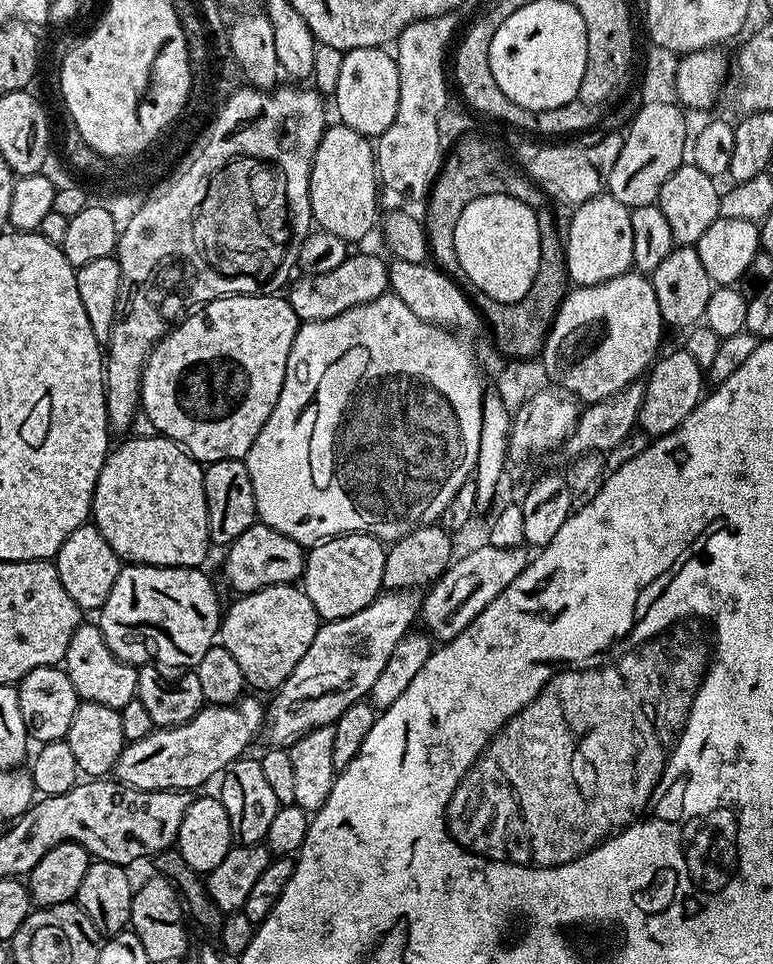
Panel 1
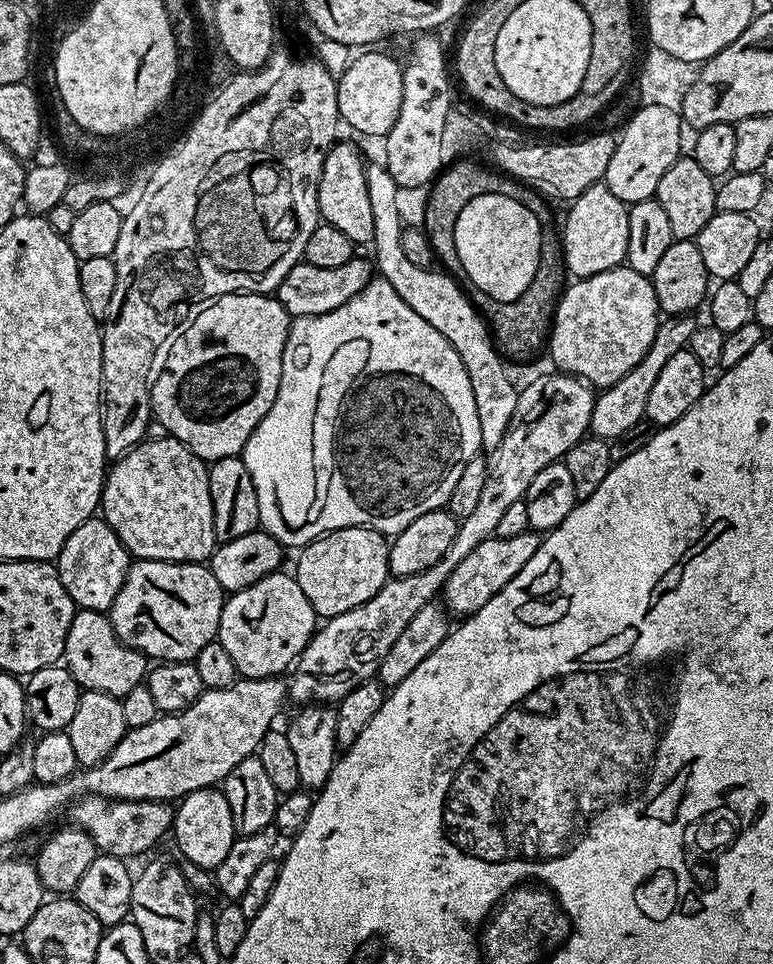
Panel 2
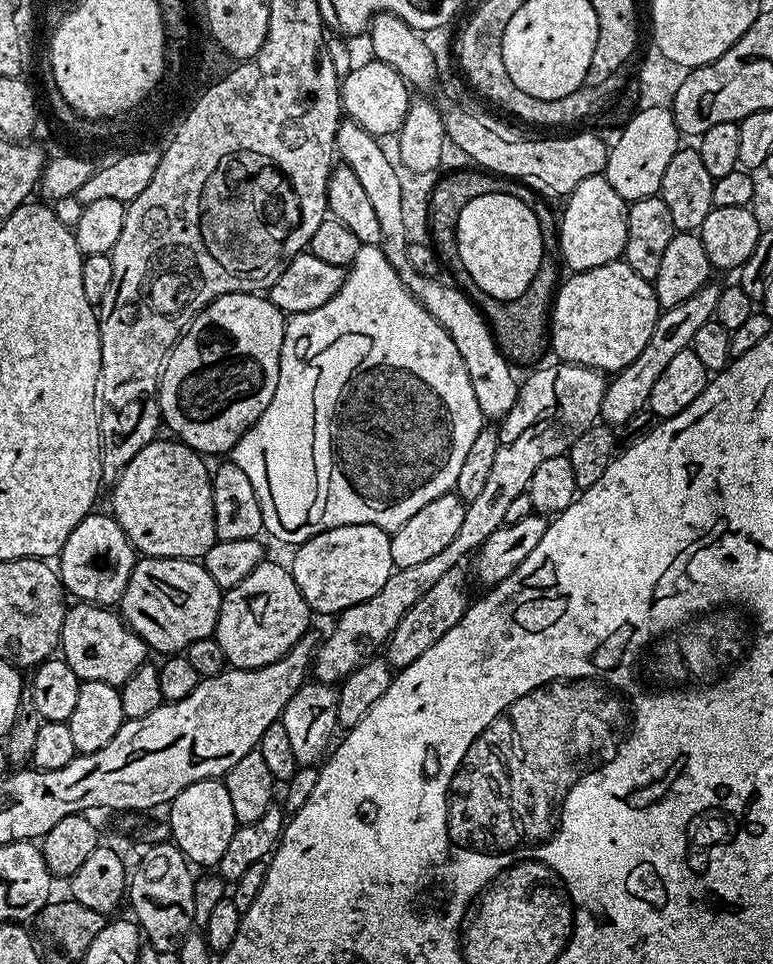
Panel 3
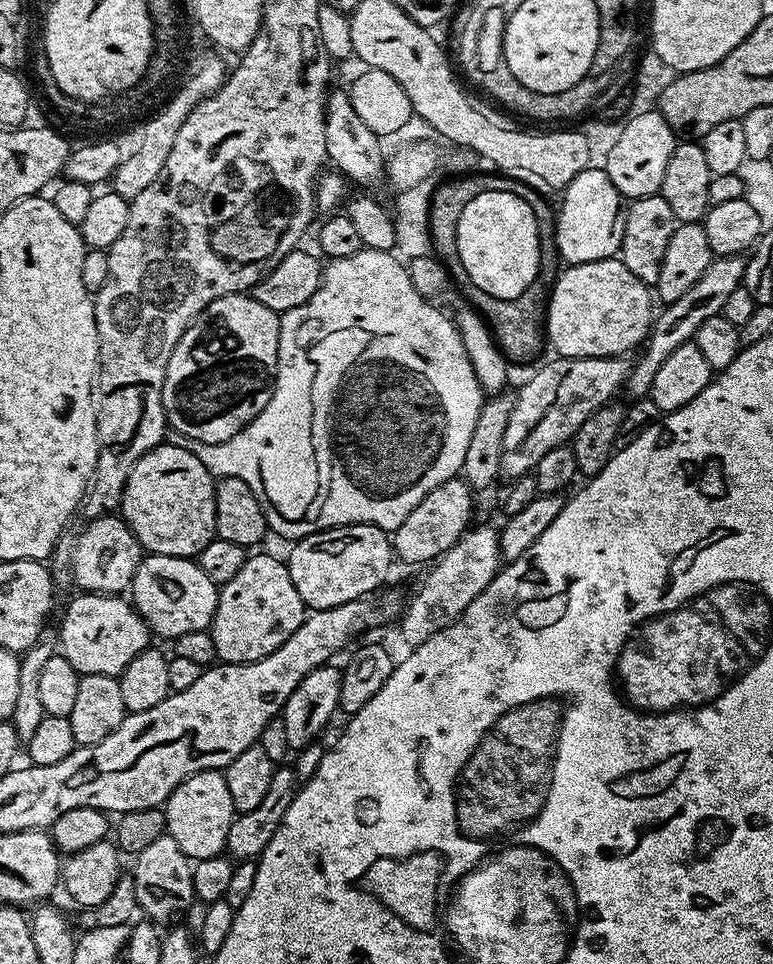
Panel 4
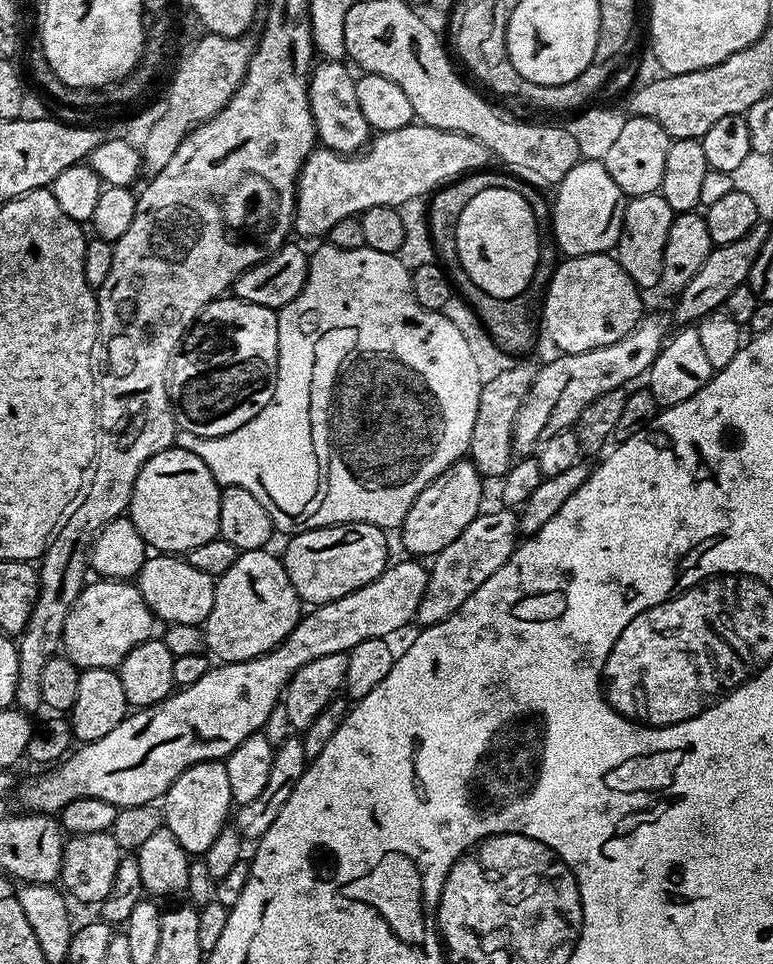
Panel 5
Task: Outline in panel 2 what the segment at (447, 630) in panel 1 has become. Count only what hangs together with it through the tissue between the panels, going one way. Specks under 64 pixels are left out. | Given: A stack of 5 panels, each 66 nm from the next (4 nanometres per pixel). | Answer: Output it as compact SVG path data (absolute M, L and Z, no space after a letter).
M529 530L513 536L495 535L474 546L474 550L470 550L470 554L466 554L466 558L454 566L444 584L442 603L445 609L456 618L473 616L482 610L482 606L486 606L486 602L490 602L490 598L494 598L494 594L498 594L498 590L502 590L502 586L506 586L506 582L510 582L510 578L514 578L514 574L518 574L518 570L522 570L530 558L534 558L541 539L541 533Z

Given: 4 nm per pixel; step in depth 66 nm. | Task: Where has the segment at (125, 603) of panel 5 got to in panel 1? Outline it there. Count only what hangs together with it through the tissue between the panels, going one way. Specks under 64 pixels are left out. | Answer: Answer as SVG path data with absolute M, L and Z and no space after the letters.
M82 622L76 627L74 638L70 638L70 646L66 646L62 667L81 701L98 702L98 706L119 710L126 706L126 702L137 699L137 665L128 664L112 653L110 646L106 646L106 638L102 638L99 623Z

